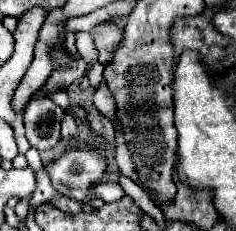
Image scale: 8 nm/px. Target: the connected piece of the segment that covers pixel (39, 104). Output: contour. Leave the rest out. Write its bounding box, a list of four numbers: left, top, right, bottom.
[23,99,65,151]

